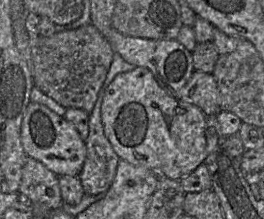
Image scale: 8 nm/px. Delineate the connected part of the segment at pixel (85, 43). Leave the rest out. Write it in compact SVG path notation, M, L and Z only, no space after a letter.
M87 24L74 30L56 32L50 37L30 38L30 50L34 85L63 107L82 109L90 114L106 80L115 53L112 45L97 28Z

